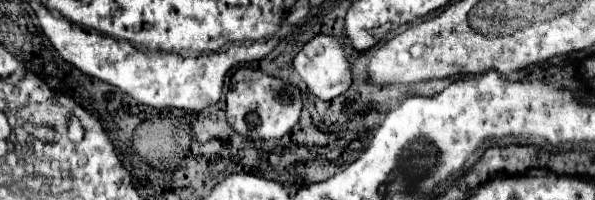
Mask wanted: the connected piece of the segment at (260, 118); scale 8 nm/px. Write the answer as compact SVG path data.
M242 67L230 79L226 93L226 119L228 125L246 139L282 139L300 117L302 97L298 87L284 83L260 69Z

